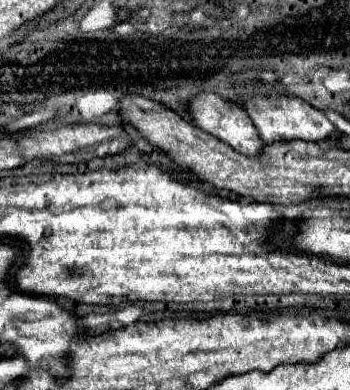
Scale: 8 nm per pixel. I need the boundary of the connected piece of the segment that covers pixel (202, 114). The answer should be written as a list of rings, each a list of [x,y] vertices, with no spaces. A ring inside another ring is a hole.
[[[197,93],[189,99],[189,115],[193,119],[193,123],[205,131],[205,133],[211,133],[213,137],[225,141],[227,145],[231,145],[235,151],[241,151],[243,155],[257,155],[263,147],[263,141],[259,137],[259,133],[255,131],[255,125],[253,121],[249,119],[247,111],[235,103],[235,101],[229,101],[229,99],[223,99],[215,93]]]

